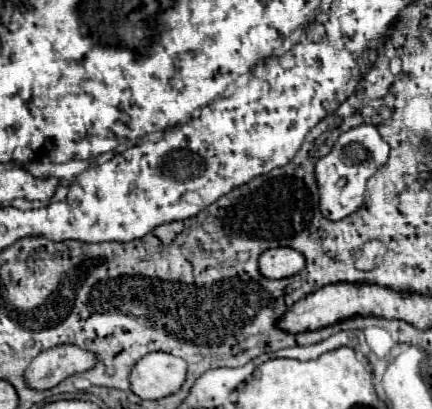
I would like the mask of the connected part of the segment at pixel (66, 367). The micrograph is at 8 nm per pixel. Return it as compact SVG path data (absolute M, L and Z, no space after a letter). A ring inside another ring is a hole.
M63 344L41 352L25 370L25 382L31 390L51 390L65 378L95 366L95 354L73 344Z

